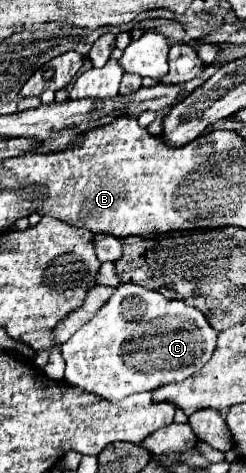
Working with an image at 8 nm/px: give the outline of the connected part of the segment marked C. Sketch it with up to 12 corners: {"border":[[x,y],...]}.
{"border":[[119,284],[61,344],[65,382],[117,404],[193,376],[217,332]]}

